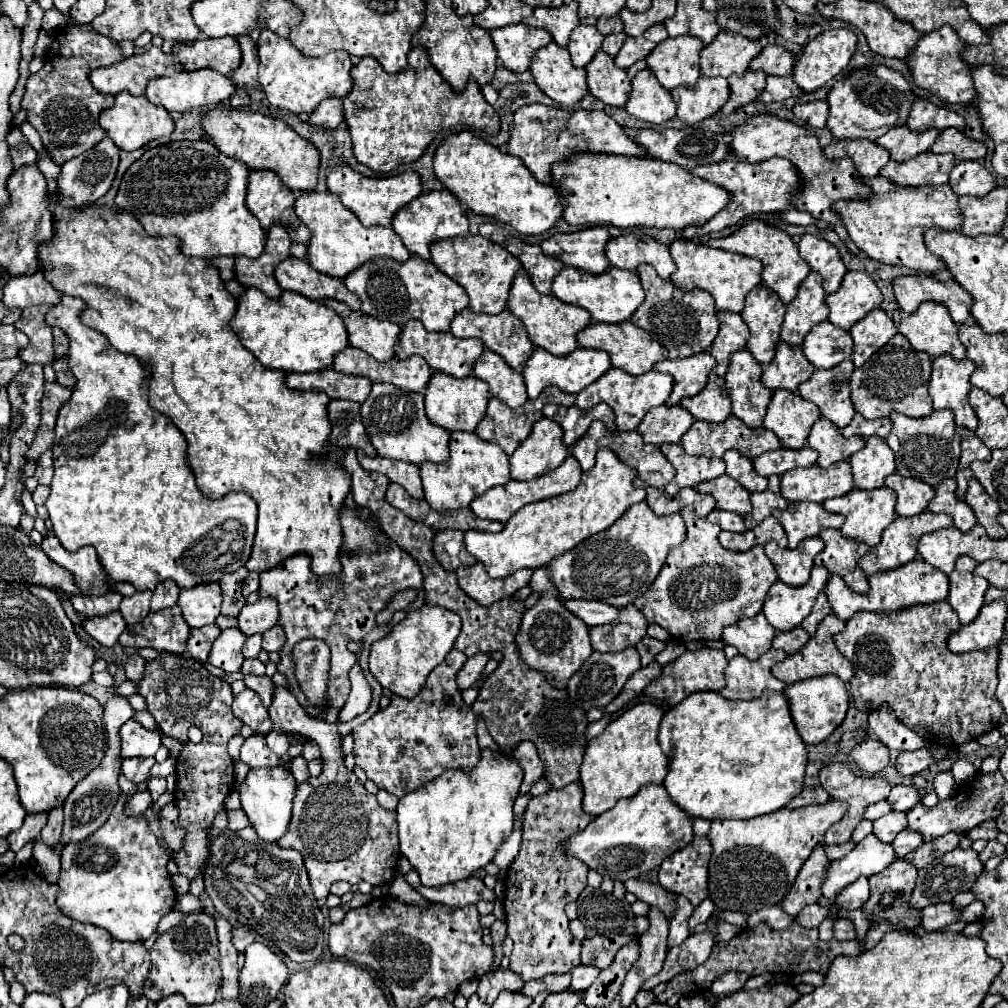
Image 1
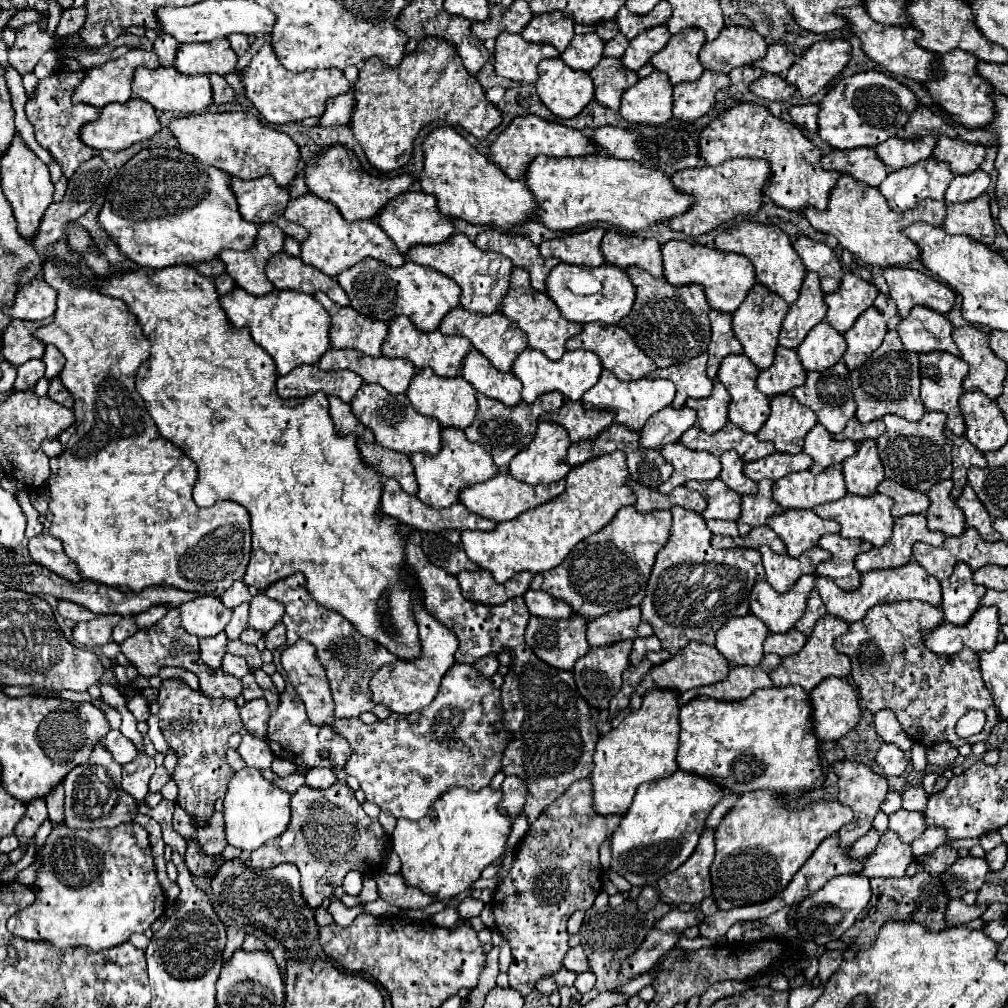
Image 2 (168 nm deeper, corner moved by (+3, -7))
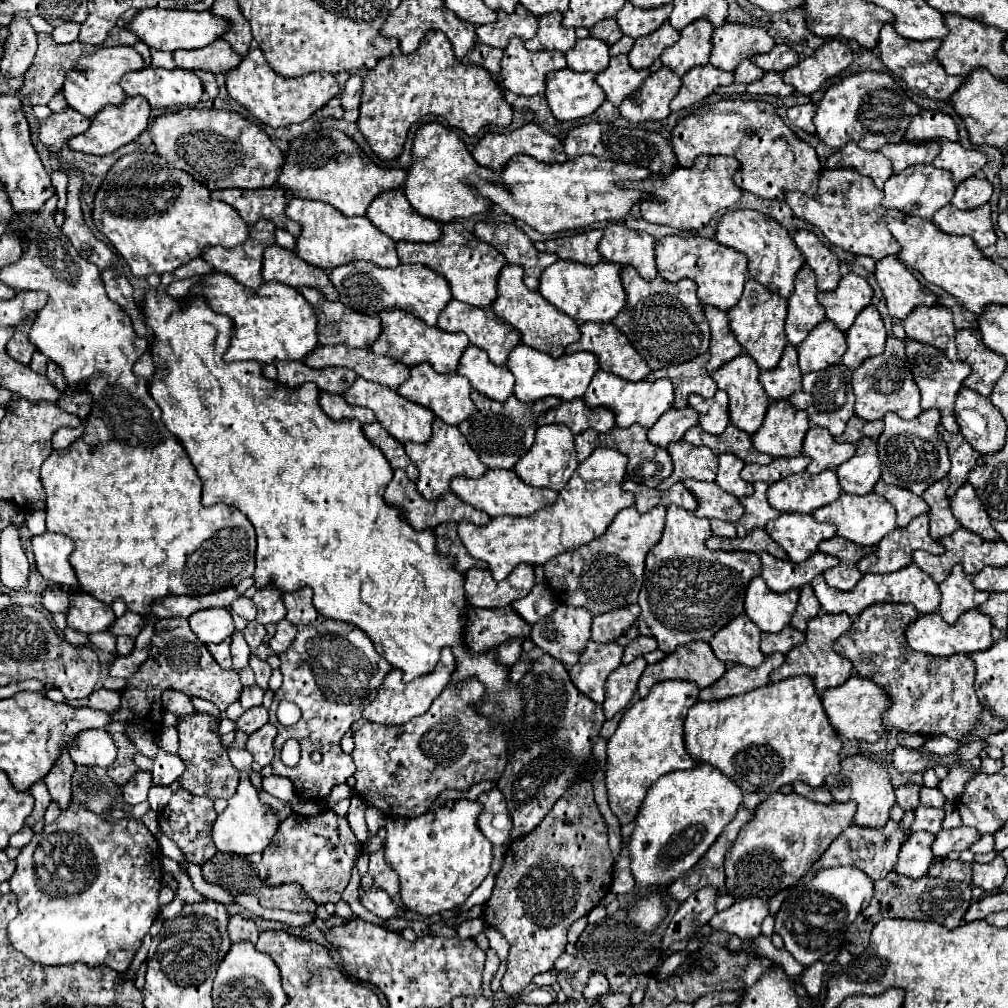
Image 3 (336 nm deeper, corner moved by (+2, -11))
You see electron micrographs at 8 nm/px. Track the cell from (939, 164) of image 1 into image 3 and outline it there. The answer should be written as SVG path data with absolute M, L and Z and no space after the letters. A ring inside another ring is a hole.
M916 164L916 166L908 166L904 172L894 174L886 180L884 184L884 200L882 206L884 208L892 208L892 210L900 210L908 216L920 216L924 220L932 220L934 212L940 210L942 206L950 204L952 194L954 194L954 182L950 178L948 170L936 168L932 164Z

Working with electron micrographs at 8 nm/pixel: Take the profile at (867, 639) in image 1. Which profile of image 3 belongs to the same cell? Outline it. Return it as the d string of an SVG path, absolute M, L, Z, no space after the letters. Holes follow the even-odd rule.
M872 604L852 622L852 628L834 642L834 650L848 658L862 678L876 682L890 694L892 706L884 714L886 726L912 734L944 734L952 740L962 740L982 712L974 688L974 662L968 654L938 658L910 650L904 640L904 630L918 616L918 610L910 604Z

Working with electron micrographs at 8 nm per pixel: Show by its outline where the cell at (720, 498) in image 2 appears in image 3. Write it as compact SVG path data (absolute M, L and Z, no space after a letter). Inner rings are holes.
M684 480L684 486L694 494L698 508L696 508L696 516L698 518L718 518L718 520L726 520L726 522L738 522L740 516L744 514L744 508L740 504L740 500L730 494L724 492L716 482L698 482L698 480Z

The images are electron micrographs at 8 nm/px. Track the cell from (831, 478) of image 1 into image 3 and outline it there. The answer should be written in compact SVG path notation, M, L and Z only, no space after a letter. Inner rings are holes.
M834 470L818 476L810 472L792 474L768 488L768 504L780 512L814 512L840 496L840 484Z

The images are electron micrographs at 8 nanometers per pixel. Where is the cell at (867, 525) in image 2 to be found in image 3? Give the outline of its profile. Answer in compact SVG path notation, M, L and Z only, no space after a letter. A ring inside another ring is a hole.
M844 492L832 504L826 504L826 506L814 510L812 516L818 522L834 524L838 528L838 536L842 536L850 542L862 544L862 546L878 544L888 532L892 532L896 528L896 510L894 510L894 506L886 498L878 496L876 492L870 492L866 496L852 496L852 494Z

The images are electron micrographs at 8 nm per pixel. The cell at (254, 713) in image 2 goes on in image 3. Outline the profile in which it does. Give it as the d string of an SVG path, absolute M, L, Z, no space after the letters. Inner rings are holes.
M258 706L258 708L246 710L246 712L238 718L236 726L238 726L240 730L244 730L246 734L252 734L252 732L256 732L258 728L262 728L266 722L268 722L268 710L266 710L264 706Z

